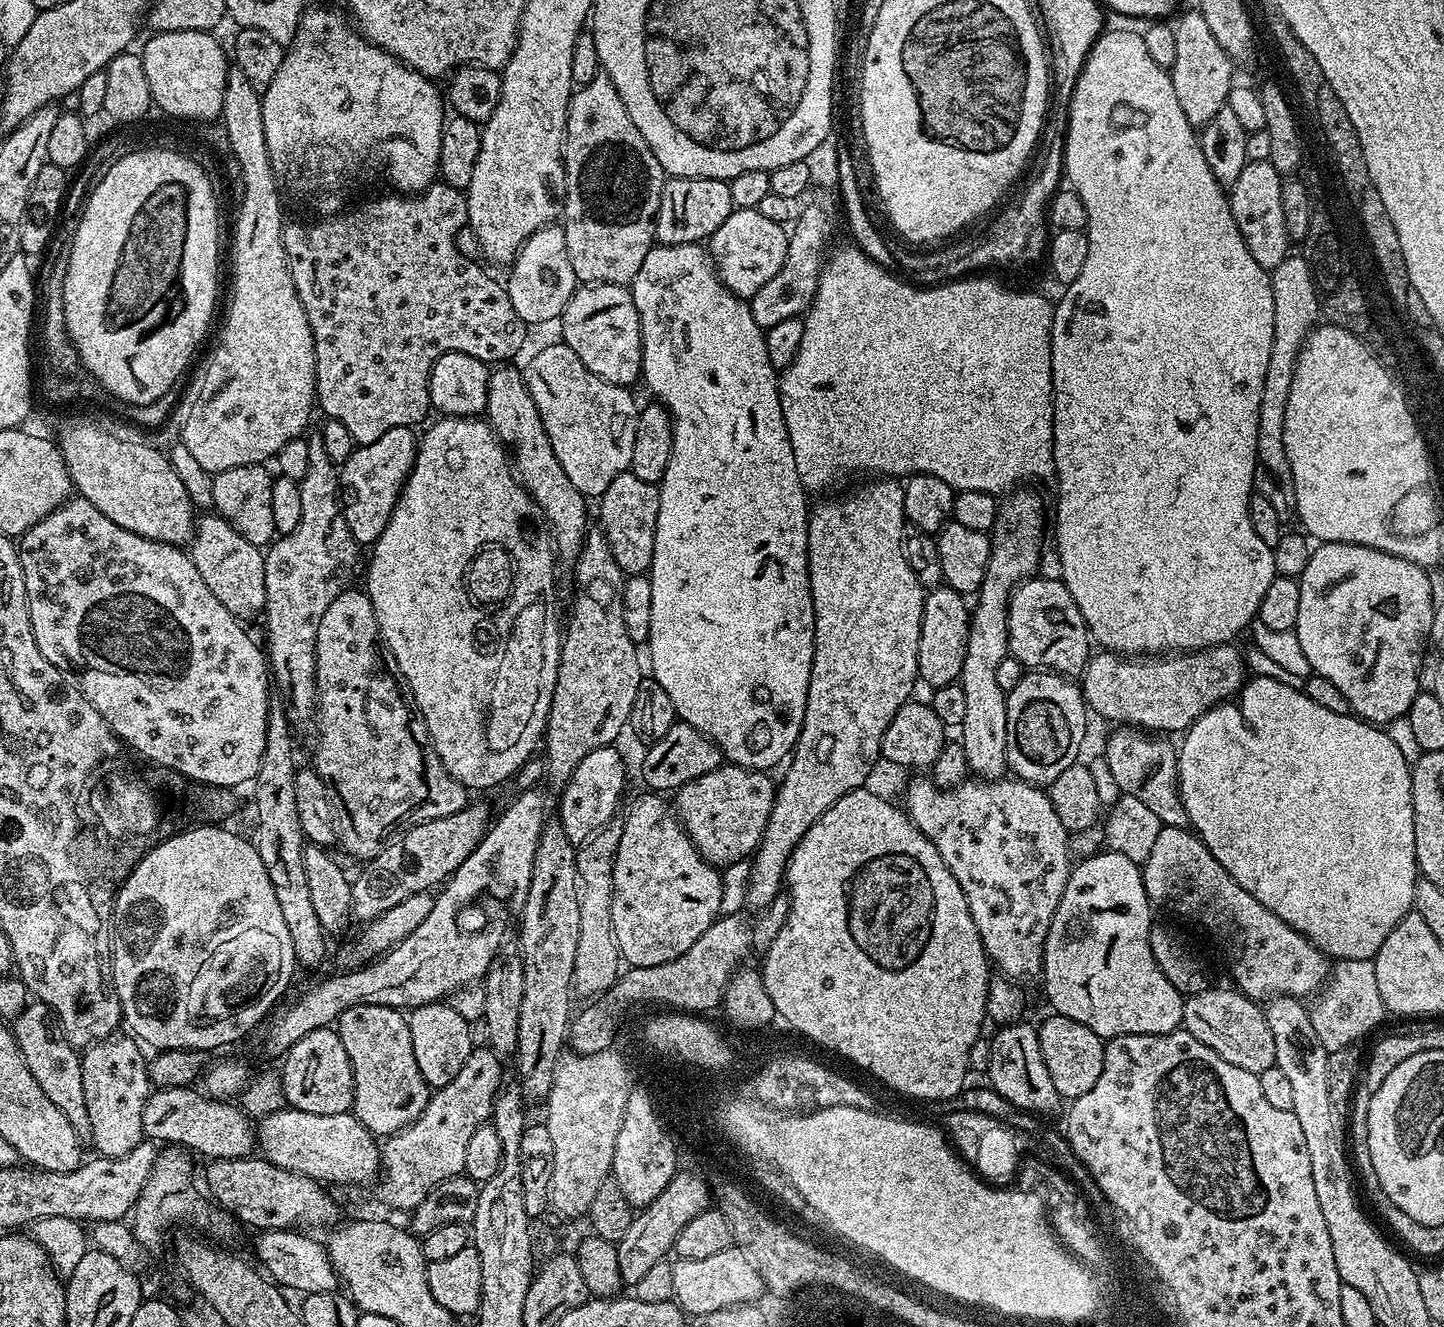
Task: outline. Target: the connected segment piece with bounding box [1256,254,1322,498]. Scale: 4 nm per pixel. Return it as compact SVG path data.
M1290 254L1278 266L1271 269L1272 293L1274 294L1274 346L1270 346L1270 363L1266 366L1266 378L1262 390L1262 402L1258 410L1259 463L1282 486L1282 494L1294 497L1294 478L1290 474L1290 458L1284 449L1286 426L1286 398L1290 398L1290 382L1294 382L1296 359L1309 332L1317 327L1322 316L1320 295L1312 280L1312 268L1303 255Z

